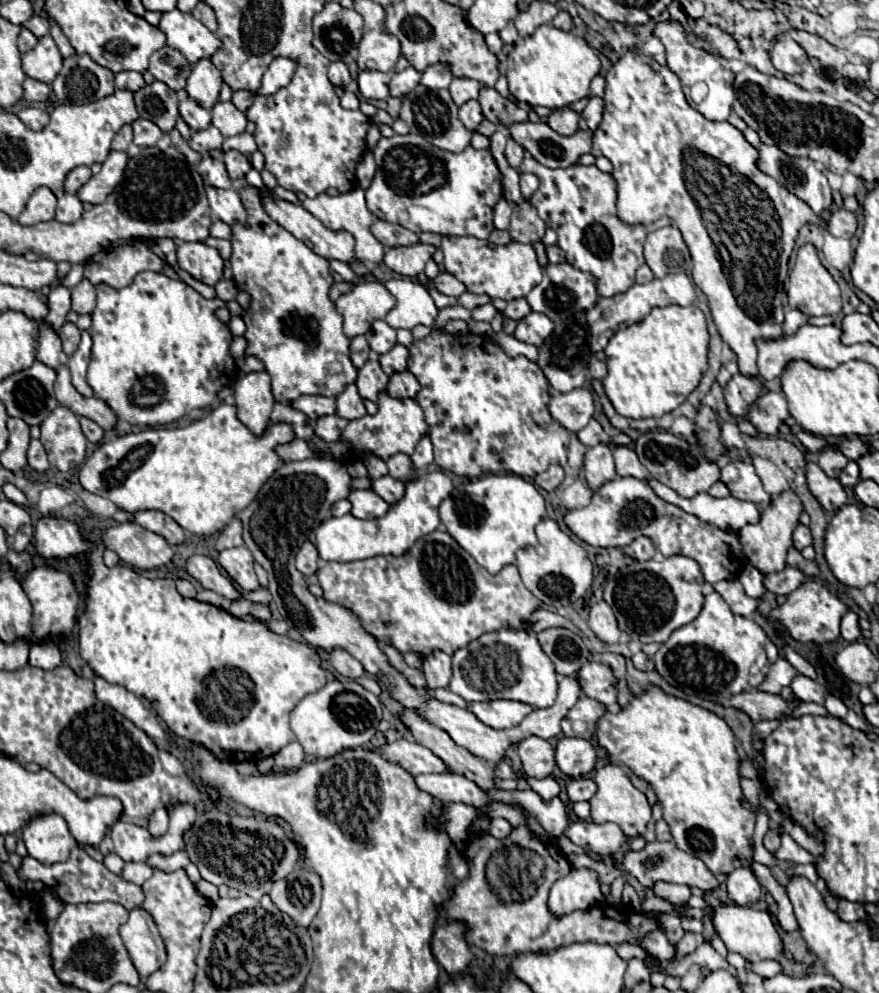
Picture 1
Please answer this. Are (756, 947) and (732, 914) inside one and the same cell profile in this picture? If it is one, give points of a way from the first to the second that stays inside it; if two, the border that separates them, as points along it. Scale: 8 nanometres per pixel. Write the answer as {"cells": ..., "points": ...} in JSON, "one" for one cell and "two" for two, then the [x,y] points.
{"cells":"one","points":[[750,928]]}

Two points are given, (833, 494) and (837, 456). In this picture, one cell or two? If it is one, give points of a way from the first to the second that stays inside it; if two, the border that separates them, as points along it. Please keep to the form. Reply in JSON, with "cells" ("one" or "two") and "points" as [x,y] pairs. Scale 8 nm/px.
{"cells":"two","points":[[814,460],[819,464],[819,467],[821,467],[821,469],[829,477],[838,478]]}

